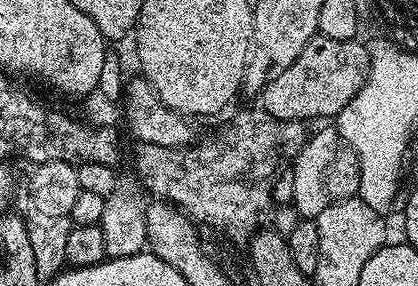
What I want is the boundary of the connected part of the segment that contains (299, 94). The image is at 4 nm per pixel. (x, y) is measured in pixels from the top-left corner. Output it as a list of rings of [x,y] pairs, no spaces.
[[[316,34],[305,46],[305,50],[301,50],[301,54],[297,54],[293,66],[288,66],[278,78],[273,78],[273,82],[269,82],[269,86],[263,88],[262,108],[273,118],[288,122],[308,122],[307,120],[315,120],[318,116],[338,117],[339,112],[345,110],[345,106],[349,106],[349,102],[357,94],[357,90],[361,90],[361,86],[365,86],[371,69],[371,53],[368,45],[359,43],[358,39],[334,40]]]

